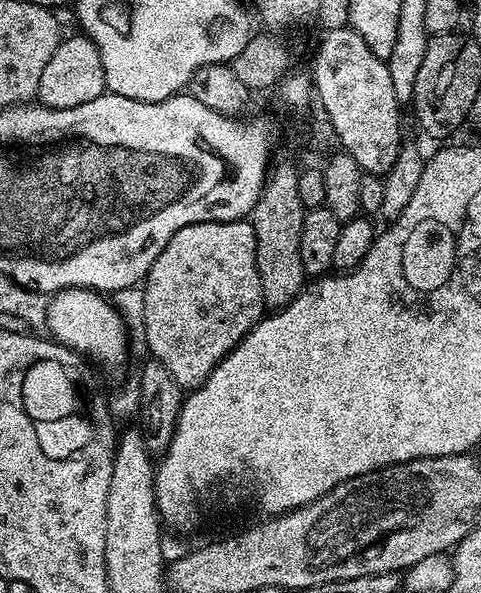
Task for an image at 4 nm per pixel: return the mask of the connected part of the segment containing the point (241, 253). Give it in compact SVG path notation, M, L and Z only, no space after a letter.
M242 220L240 222L200 222L199 224L187 224L187 228L179 228L171 240L167 240L167 248L155 256L151 268L145 273L143 279L144 319L146 320L146 344L148 353L171 372L175 384L181 386L182 391L196 390L215 372L215 368L228 356L238 344L253 331L254 326L261 321L266 313L267 307L263 300L263 288L259 284L259 268L257 267L257 245L255 244L255 228L252 221Z

